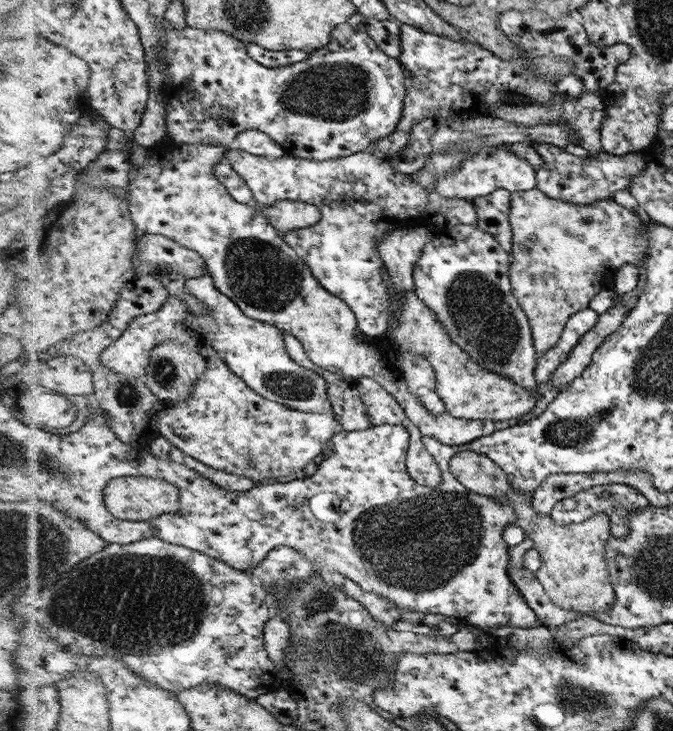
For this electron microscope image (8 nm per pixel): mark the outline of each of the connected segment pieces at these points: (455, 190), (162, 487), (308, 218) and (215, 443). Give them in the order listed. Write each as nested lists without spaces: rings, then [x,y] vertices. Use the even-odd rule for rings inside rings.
[[[500,145],[492,155],[478,152],[478,156],[468,158],[459,166],[459,169],[455,170],[455,173],[450,173],[443,180],[438,179],[432,190],[444,198],[462,198],[471,201],[478,196],[486,196],[498,188],[504,188],[513,193],[532,190],[537,184],[538,178],[534,167],[526,159],[512,154],[508,148],[502,148]]]
[[[130,475],[116,478],[107,486],[107,506],[112,515],[123,520],[150,521],[164,514],[178,512],[182,508],[182,492],[179,486],[164,478]]]
[[[283,200],[273,206],[259,206],[257,201],[254,204],[276,226],[281,236],[289,230],[308,228],[322,220],[322,210],[311,203]]]
[[[217,354],[211,358],[209,369],[197,380],[192,398],[179,402],[174,407],[168,406],[158,420],[158,425],[163,436],[185,454],[212,468],[246,476],[256,484],[264,484],[288,479],[292,472],[302,472],[324,450],[324,446],[330,442],[330,436],[335,436],[342,423],[335,412],[305,413],[266,398],[248,386]]]

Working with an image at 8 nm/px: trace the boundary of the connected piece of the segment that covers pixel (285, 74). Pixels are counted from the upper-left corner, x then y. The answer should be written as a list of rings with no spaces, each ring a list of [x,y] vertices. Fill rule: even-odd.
[[[166,18],[162,20],[162,24],[164,24],[166,32],[168,32],[168,35],[166,35],[168,45],[160,51],[160,54],[162,54],[162,61],[164,61],[167,66],[167,73],[169,74],[168,84],[172,84],[172,88],[174,88],[176,92],[175,94],[168,94],[167,97],[167,101],[169,102],[168,137],[176,139],[178,142],[224,145],[232,149],[234,146],[238,145],[238,138],[245,130],[260,129],[271,134],[276,139],[276,144],[282,146],[286,155],[316,162],[330,162],[338,160],[338,158],[346,158],[352,156],[352,154],[368,151],[376,141],[394,133],[398,122],[402,120],[406,97],[409,93],[407,86],[407,67],[397,58],[392,58],[390,55],[387,55],[368,34],[353,29],[347,22],[344,22],[343,25],[336,28],[330,45],[324,46],[324,48],[320,50],[314,50],[314,52],[308,52],[308,58],[304,61],[276,68],[266,66],[264,63],[256,61],[250,55],[249,44],[239,41],[234,35],[228,35],[226,31],[199,30],[190,26],[186,26],[184,29],[178,29],[178,27],[174,27],[174,23],[170,23],[170,20]]]

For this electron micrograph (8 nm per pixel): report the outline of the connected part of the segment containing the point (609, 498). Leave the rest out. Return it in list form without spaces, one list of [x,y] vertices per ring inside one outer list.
[[[612,483],[611,485],[591,486],[590,489],[583,490],[583,493],[559,501],[551,511],[551,516],[557,525],[569,526],[584,523],[596,514],[606,514],[609,518],[611,534],[620,539],[620,537],[630,535],[630,526],[628,526],[628,520],[626,520],[627,512],[640,511],[640,509],[646,509],[648,506],[650,506],[649,500],[637,488]]]

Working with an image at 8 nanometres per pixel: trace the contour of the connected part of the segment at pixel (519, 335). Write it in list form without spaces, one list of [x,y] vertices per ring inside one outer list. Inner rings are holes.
[[[456,224],[448,226],[436,234],[422,249],[422,254],[412,269],[416,296],[424,298],[428,307],[438,315],[439,321],[447,327],[451,338],[468,353],[476,363],[496,374],[511,378],[518,386],[538,390],[540,382],[535,378],[539,353],[532,342],[532,331],[519,300],[512,296],[513,287],[509,281],[511,258],[503,246],[476,224]]]

